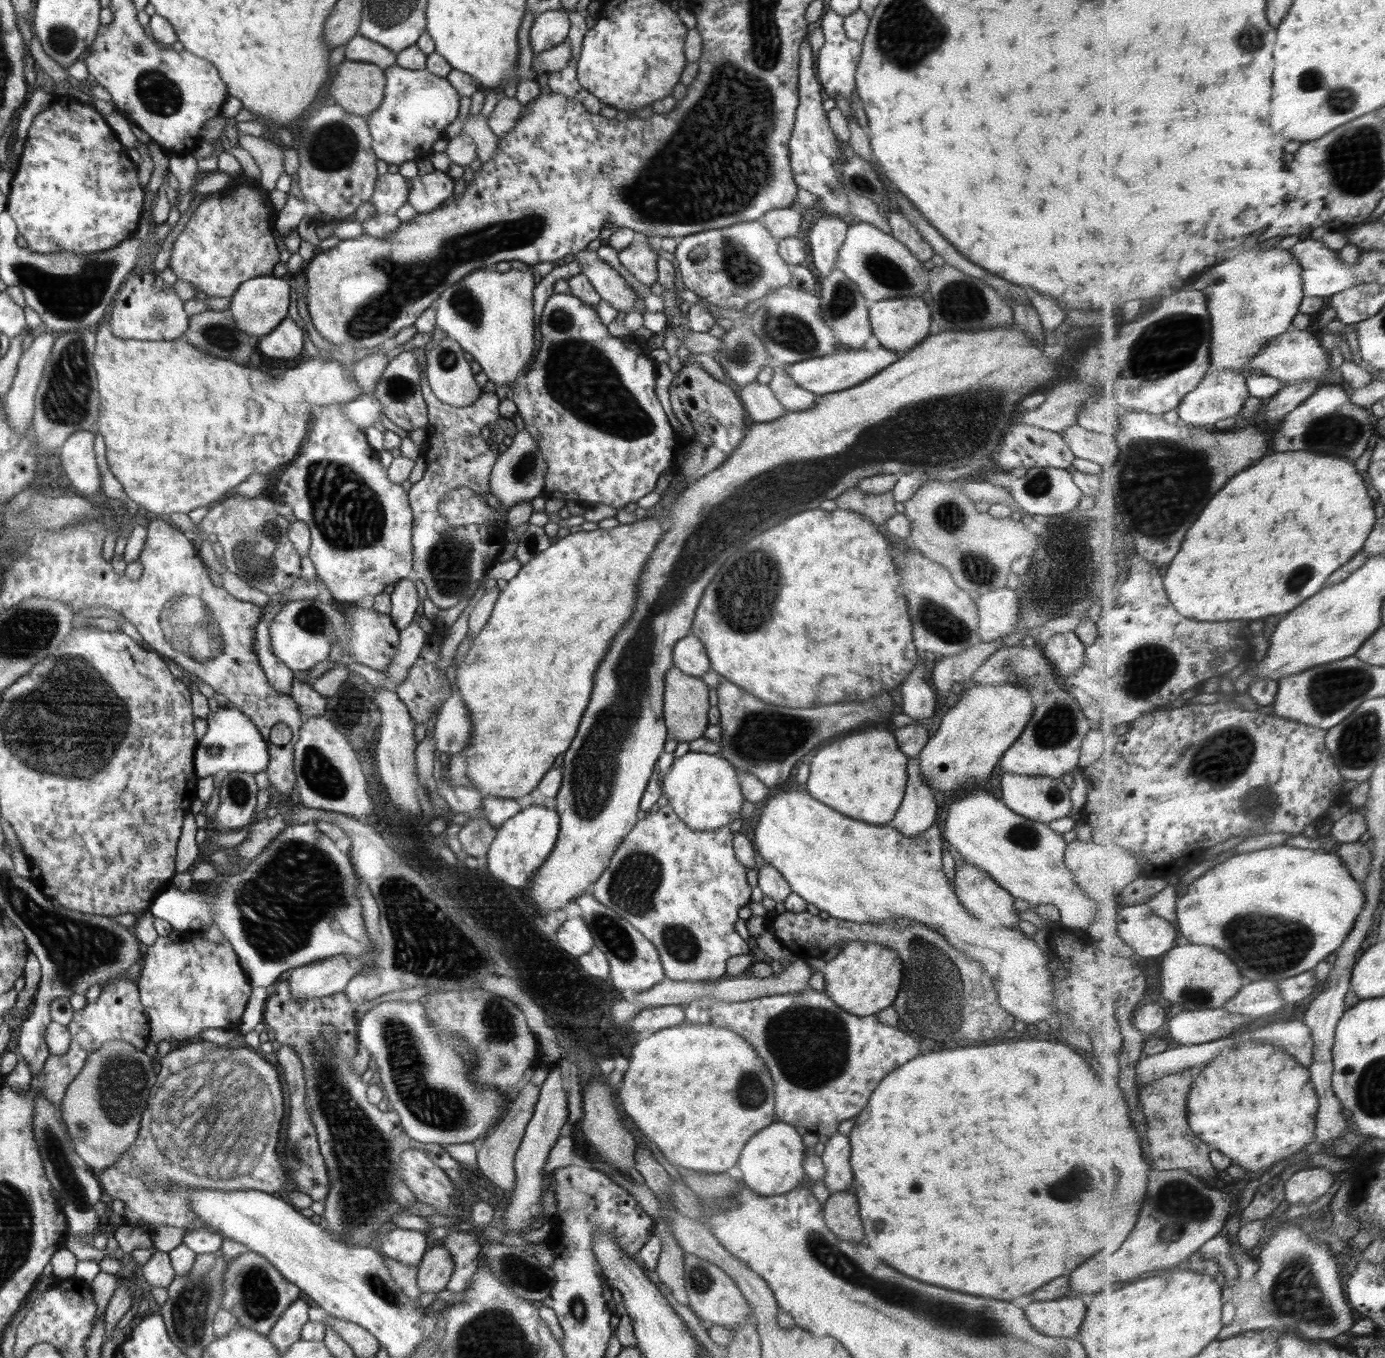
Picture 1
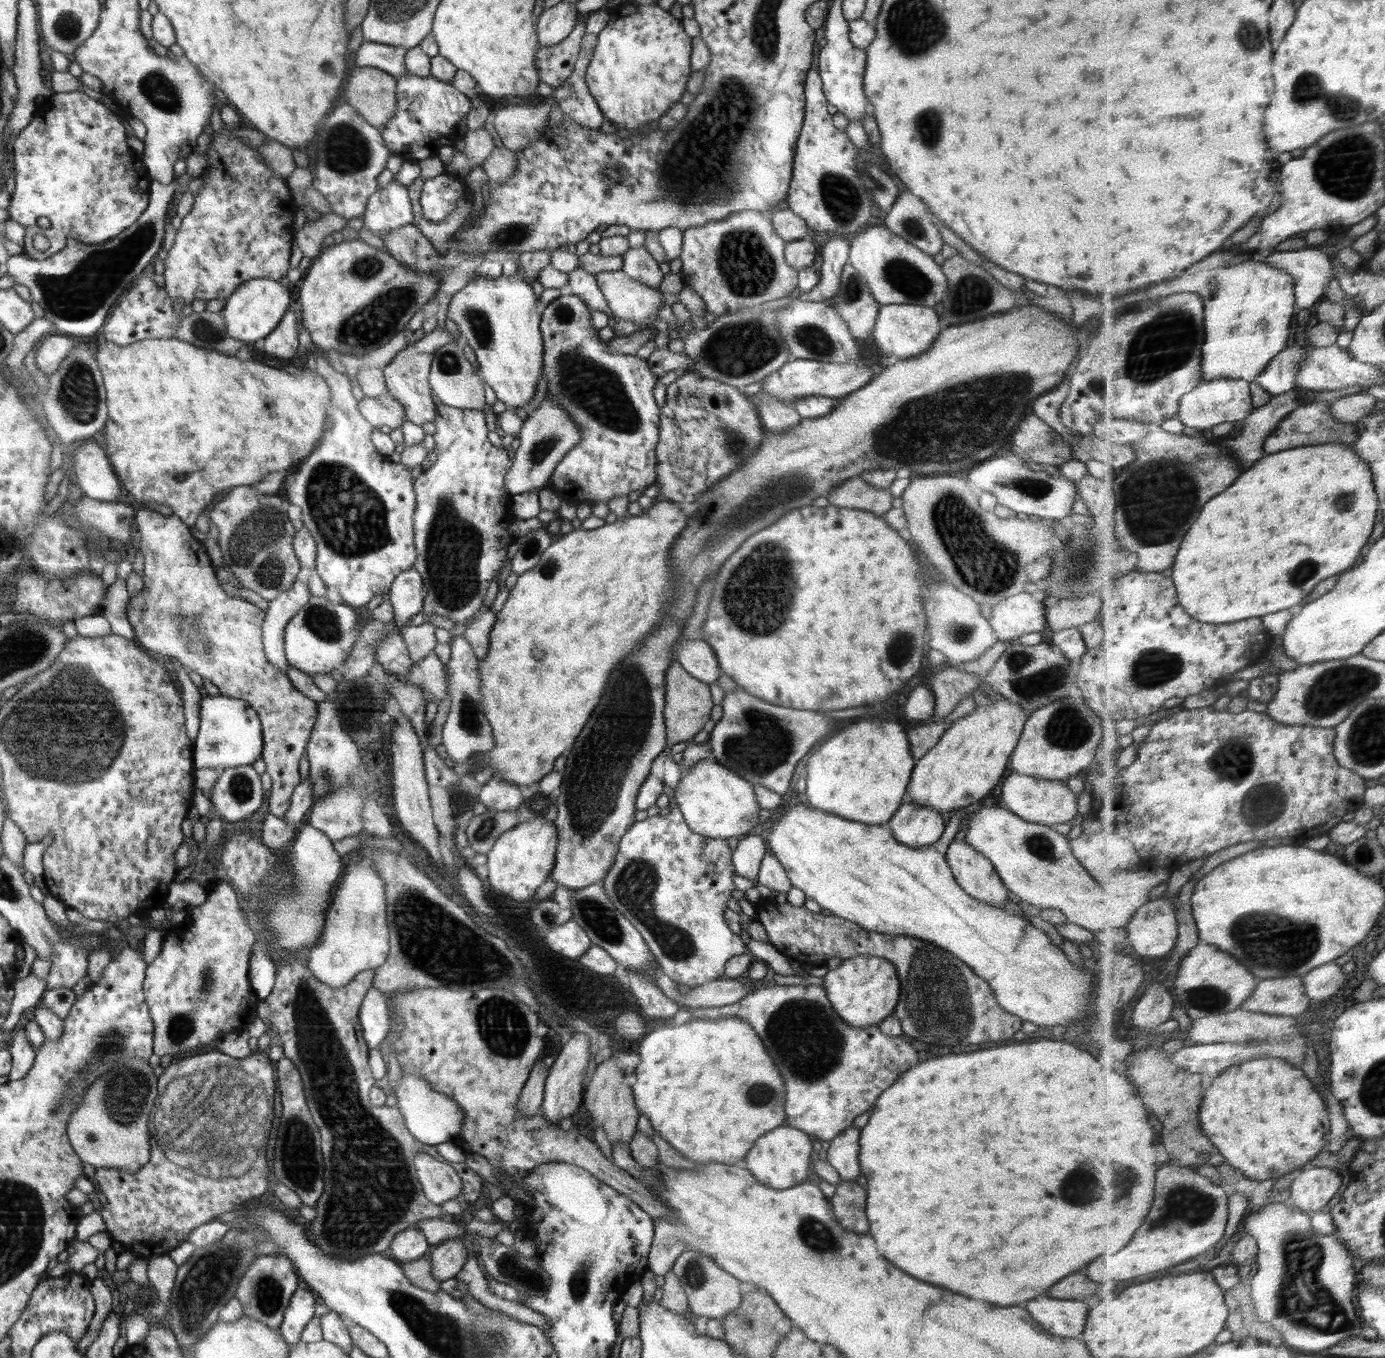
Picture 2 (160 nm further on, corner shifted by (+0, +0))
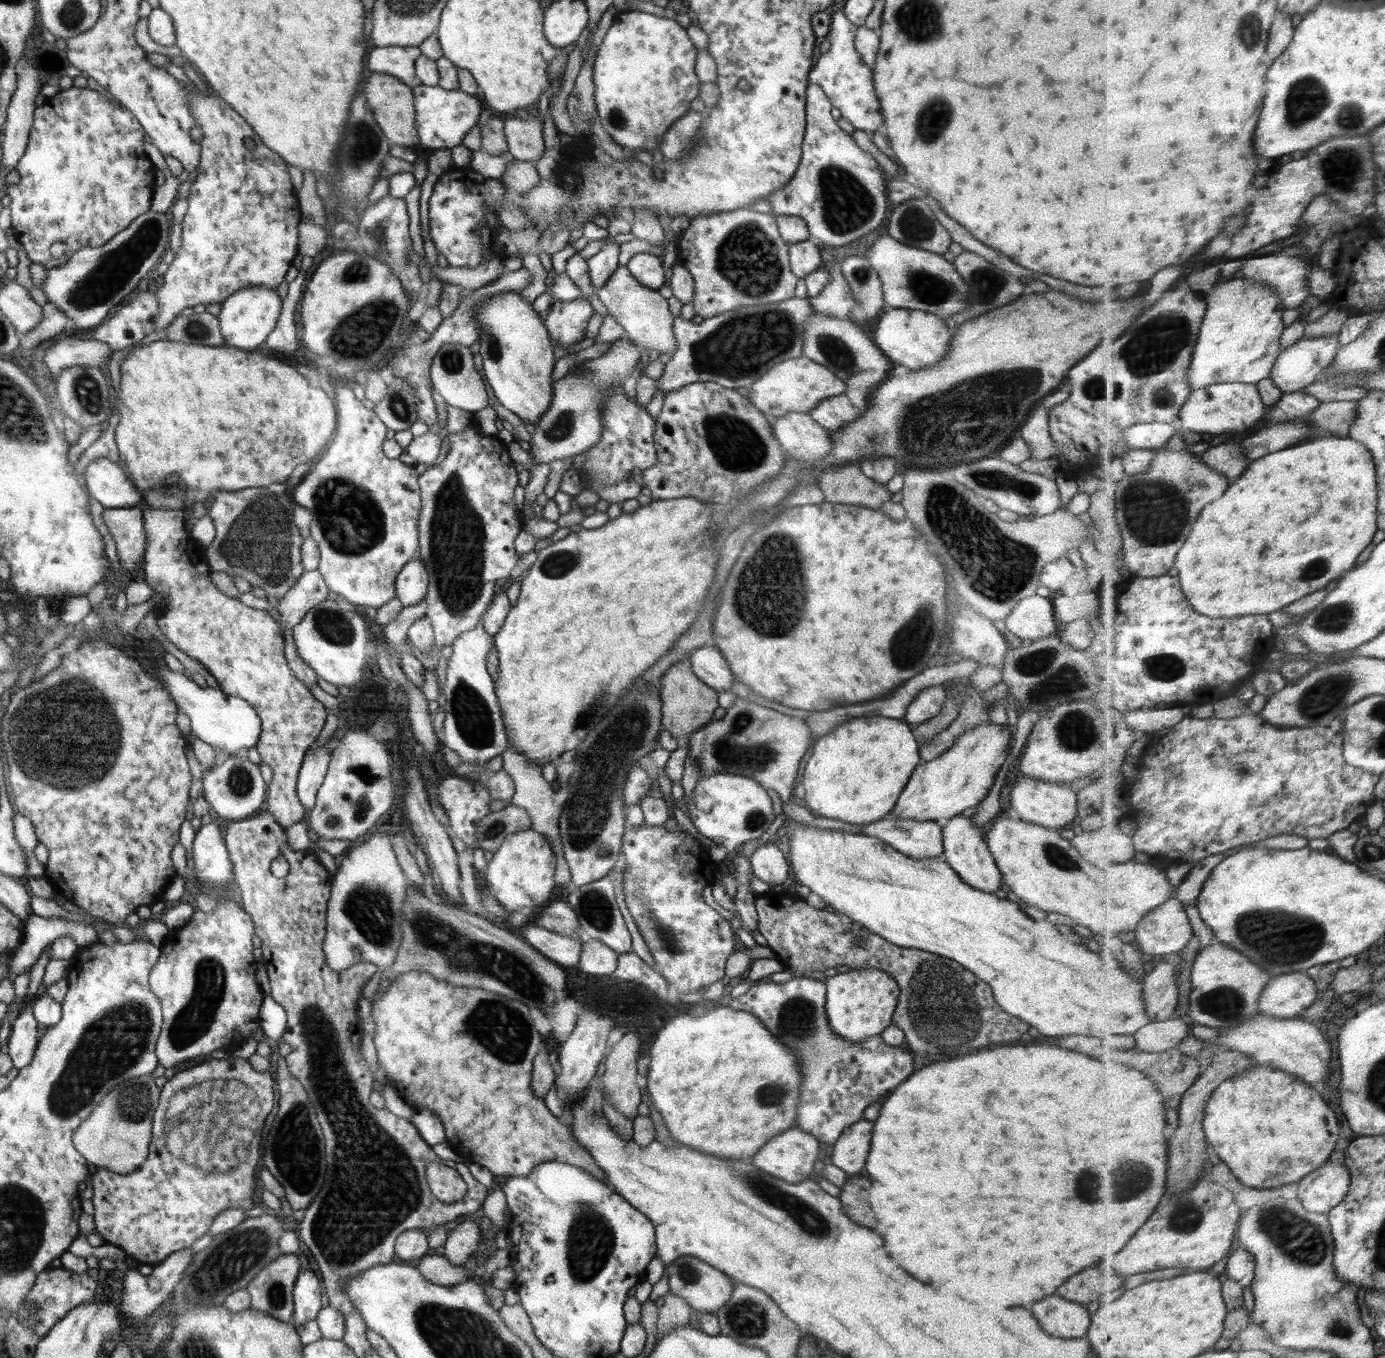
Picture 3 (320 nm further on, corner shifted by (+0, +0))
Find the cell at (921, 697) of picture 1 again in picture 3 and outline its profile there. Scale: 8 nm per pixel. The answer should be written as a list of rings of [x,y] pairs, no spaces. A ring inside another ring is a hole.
[[[944,683],[924,688],[918,693],[916,699],[910,703],[904,718],[906,718],[911,725],[918,725],[940,714],[942,705],[944,705],[945,692]]]

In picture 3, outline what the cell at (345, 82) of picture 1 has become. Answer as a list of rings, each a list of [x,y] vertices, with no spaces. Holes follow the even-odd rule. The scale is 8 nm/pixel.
[[[373,72],[368,82],[364,83],[363,91],[368,101],[368,110],[372,110],[372,118],[380,126],[391,145],[400,145],[416,149],[419,134],[414,116],[414,96],[410,86],[398,81],[389,74]]]

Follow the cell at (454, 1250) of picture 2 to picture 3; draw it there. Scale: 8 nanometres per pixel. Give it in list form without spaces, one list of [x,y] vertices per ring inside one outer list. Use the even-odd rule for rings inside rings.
[[[472,1219],[464,1221],[449,1232],[443,1255],[453,1265],[464,1266],[480,1242],[483,1242],[480,1225]]]

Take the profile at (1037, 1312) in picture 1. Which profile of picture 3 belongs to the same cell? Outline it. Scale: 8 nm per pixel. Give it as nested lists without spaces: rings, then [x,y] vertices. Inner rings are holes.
[[[1048,1296],[1036,1302],[1032,1314],[1044,1332],[1060,1338],[1082,1338],[1090,1326],[1092,1306]]]

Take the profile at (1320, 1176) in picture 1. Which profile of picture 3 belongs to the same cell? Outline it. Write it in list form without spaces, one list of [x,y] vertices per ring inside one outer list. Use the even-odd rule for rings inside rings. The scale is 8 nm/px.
[[[1328,1161],[1298,1184],[1298,1197],[1312,1212],[1329,1213],[1351,1192],[1351,1170],[1340,1162]]]

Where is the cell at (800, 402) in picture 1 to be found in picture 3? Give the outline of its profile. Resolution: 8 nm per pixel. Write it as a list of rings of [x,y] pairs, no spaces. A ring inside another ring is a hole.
[[[842,393],[821,400],[820,404],[808,414],[827,431],[838,431],[841,426],[861,416],[861,411],[861,408],[850,403],[846,393]]]

